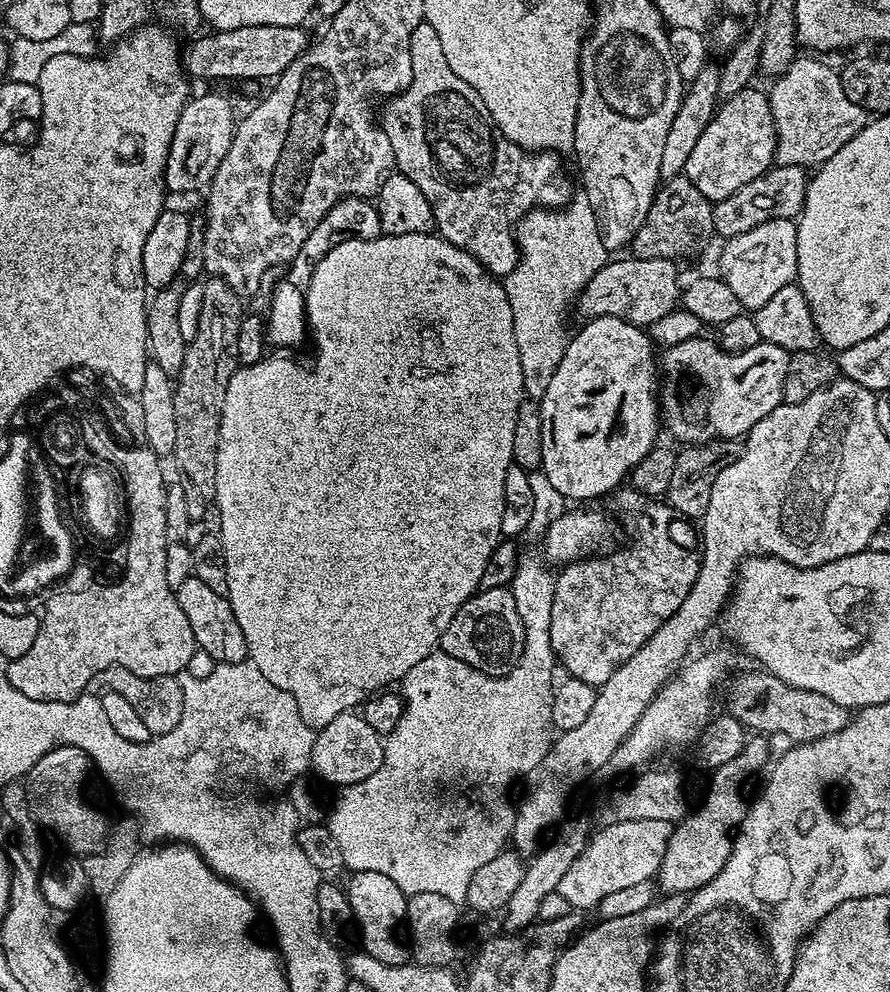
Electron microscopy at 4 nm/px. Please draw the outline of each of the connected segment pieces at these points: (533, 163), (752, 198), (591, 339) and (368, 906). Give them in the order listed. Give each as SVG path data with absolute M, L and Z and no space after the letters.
M427 22L414 26L410 58L410 86L385 103L388 105L384 108L384 120L382 116L384 133L390 138L395 171L410 178L410 182L426 194L435 231L443 240L466 250L466 254L473 256L493 276L509 276L520 260L514 235L516 223L537 206L544 210L560 210L573 199L572 184L564 177L561 157L554 152L531 153L500 133L500 127L494 122L490 110L486 110L486 102L482 102L478 90L462 82L462 78L450 70L450 62L446 62L442 41L434 26Z
M776 164L767 168L754 182L746 182L739 190L734 190L730 198L722 198L712 205L712 230L721 238L729 238L761 226L771 219L793 219L799 217L806 190L808 189L809 173L802 166L786 166Z
M600 316L597 320L589 320L583 325L585 328L575 337L569 339L566 350L562 354L562 362L558 362L558 370L554 370L554 378L550 387L546 390L540 402L540 413L542 414L542 462L540 468L544 470L546 477L550 478L551 485L564 496L568 502L573 500L596 500L599 496L613 493L629 479L630 473L650 450L657 447L656 435L662 432L662 413L658 403L658 360L652 349L654 344L649 333L643 327L628 324L617 316Z
M374 870L351 873L346 893L352 907L352 919L360 927L360 940L363 951L373 955L379 962L388 964L406 964L410 960L410 948L396 937L396 927L401 927L408 914L408 897L386 874Z

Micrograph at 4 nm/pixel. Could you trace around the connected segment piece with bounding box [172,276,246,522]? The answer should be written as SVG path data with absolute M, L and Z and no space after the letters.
M208 276L203 281L202 314L198 314L198 334L187 341L185 361L179 375L175 377L173 392L174 419L177 422L177 437L172 456L180 471L178 480L185 488L186 509L192 522L200 522L206 506L216 503L216 455L218 454L218 430L222 402L226 398L226 386L238 367L238 330L246 315L246 304L242 297L217 276Z

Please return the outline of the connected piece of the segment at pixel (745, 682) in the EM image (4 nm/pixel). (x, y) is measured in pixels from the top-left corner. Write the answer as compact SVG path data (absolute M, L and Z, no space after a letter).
M763 670L756 672L744 672L741 676L731 677L732 685L728 688L728 708L727 715L738 718L738 722L743 724L745 729L753 733L773 734L781 732L784 736L789 736L792 742L803 742L806 740L817 740L826 734L834 734L842 730L850 719L849 709L843 708L834 698L826 698L826 694L814 694L814 690L802 690L798 686L790 686L782 682L774 674Z

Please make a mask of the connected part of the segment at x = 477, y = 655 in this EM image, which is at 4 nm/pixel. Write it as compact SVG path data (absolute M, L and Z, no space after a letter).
M511 587L485 588L477 591L454 614L450 626L442 634L439 651L465 660L474 670L488 675L502 676L517 663L524 653L524 630L518 616Z

